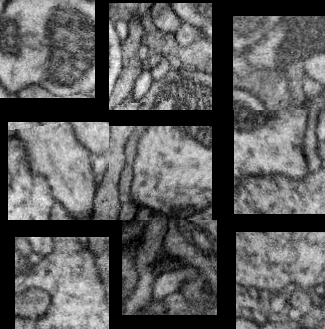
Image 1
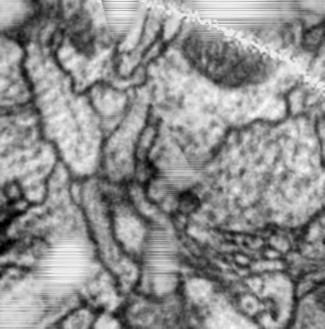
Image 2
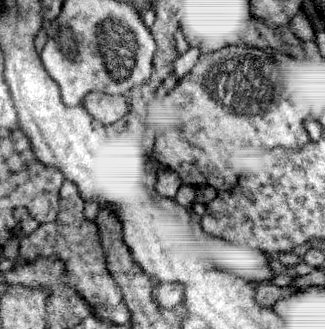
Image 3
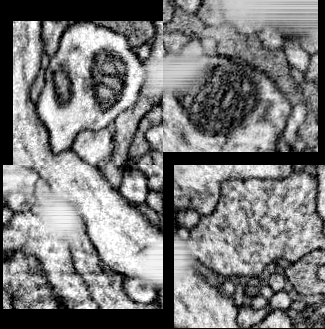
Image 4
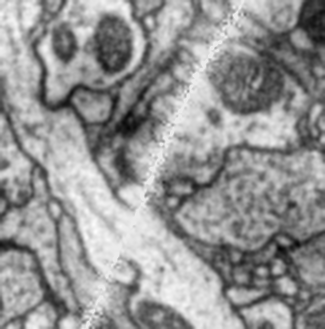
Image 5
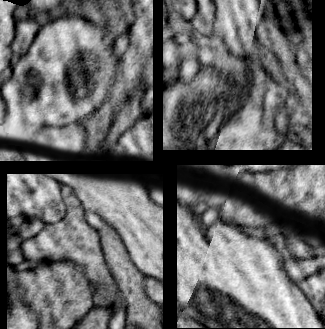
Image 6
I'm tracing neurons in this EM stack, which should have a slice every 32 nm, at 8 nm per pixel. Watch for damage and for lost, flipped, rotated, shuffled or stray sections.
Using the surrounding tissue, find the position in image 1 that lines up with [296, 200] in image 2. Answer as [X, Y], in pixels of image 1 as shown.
[320, 258]

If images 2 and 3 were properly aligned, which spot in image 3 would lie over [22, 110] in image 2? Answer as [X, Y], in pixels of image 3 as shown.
[13, 131]

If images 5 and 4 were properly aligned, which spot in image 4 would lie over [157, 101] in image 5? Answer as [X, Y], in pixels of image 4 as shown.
[151, 131]

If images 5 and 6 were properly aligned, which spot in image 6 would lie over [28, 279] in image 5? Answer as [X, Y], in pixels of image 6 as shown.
[72, 289]

